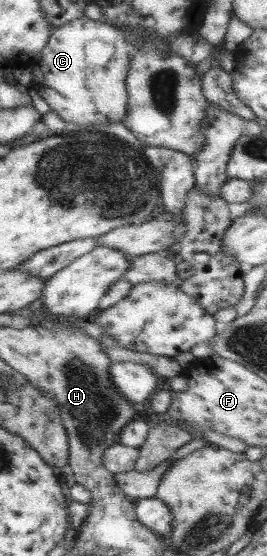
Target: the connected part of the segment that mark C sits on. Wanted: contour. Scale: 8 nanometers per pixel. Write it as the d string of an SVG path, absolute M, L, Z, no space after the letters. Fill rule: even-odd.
M82 16L52 30L48 43L33 63L33 81L36 86L40 86L38 92L51 110L58 113L66 122L96 126L122 121L128 110L126 75L133 51L133 46L126 42L124 31L110 23ZM94 40L106 42L114 48L112 58L104 66L88 64L84 58L84 46Z

